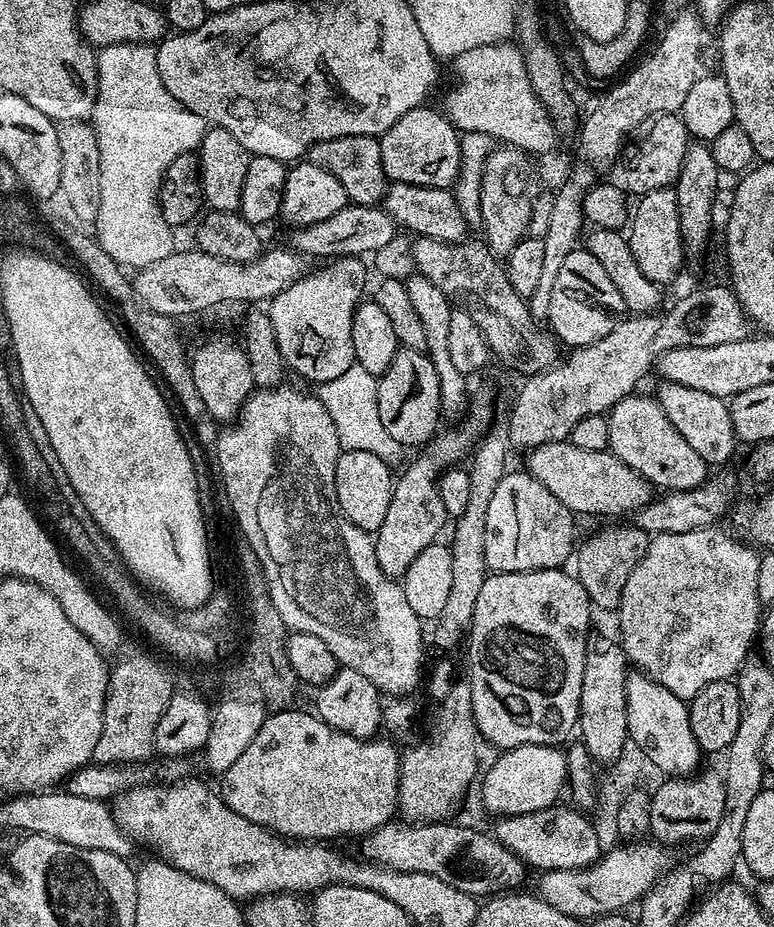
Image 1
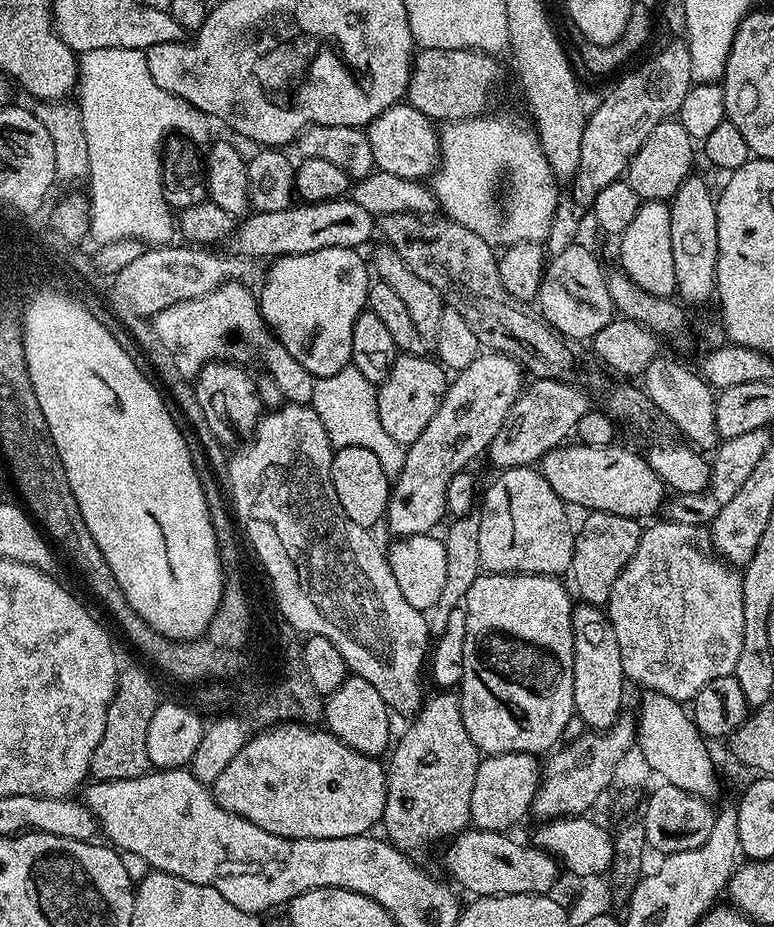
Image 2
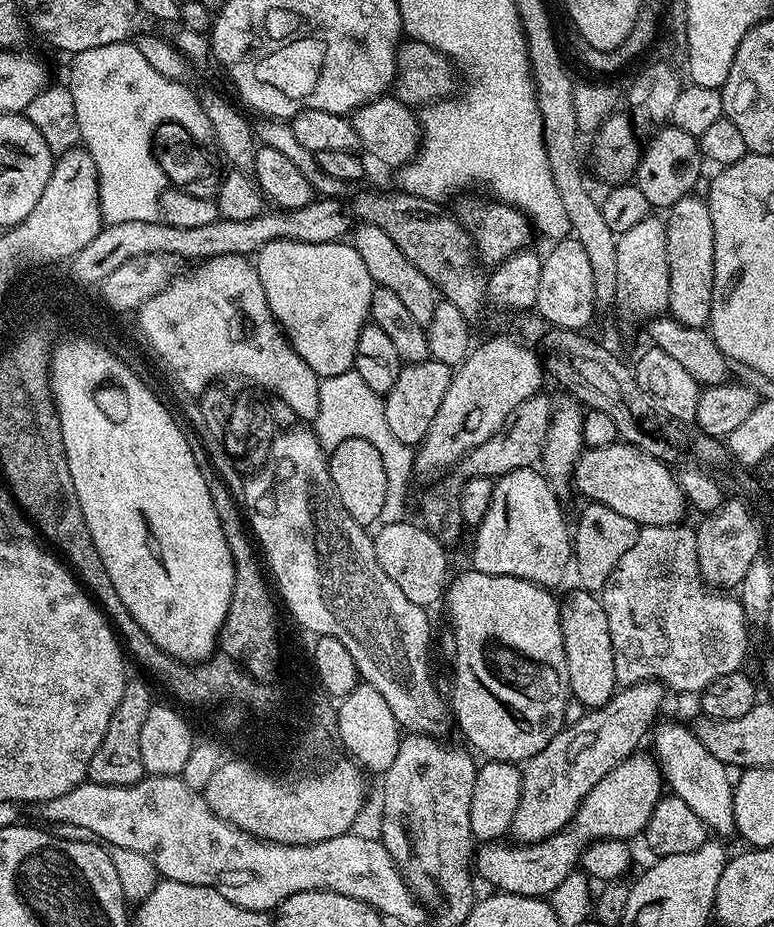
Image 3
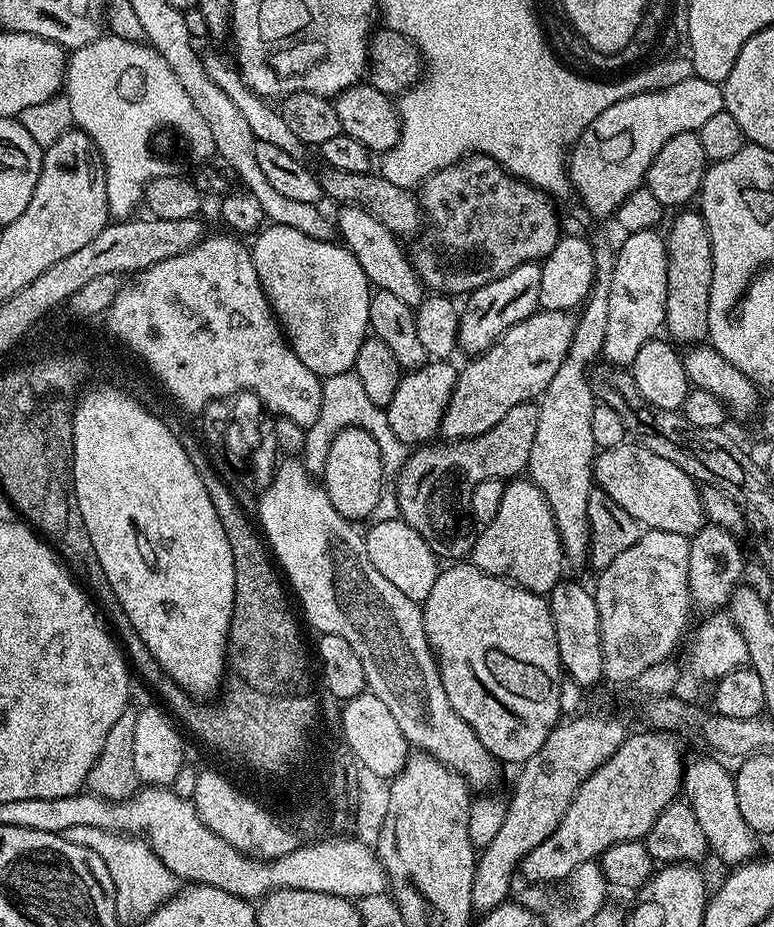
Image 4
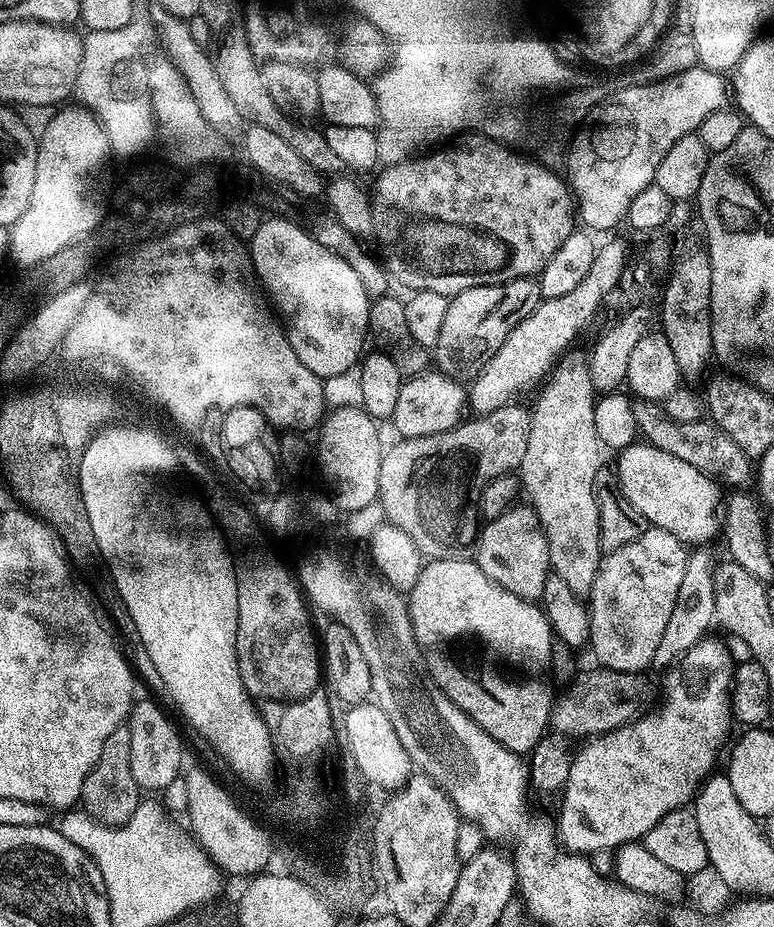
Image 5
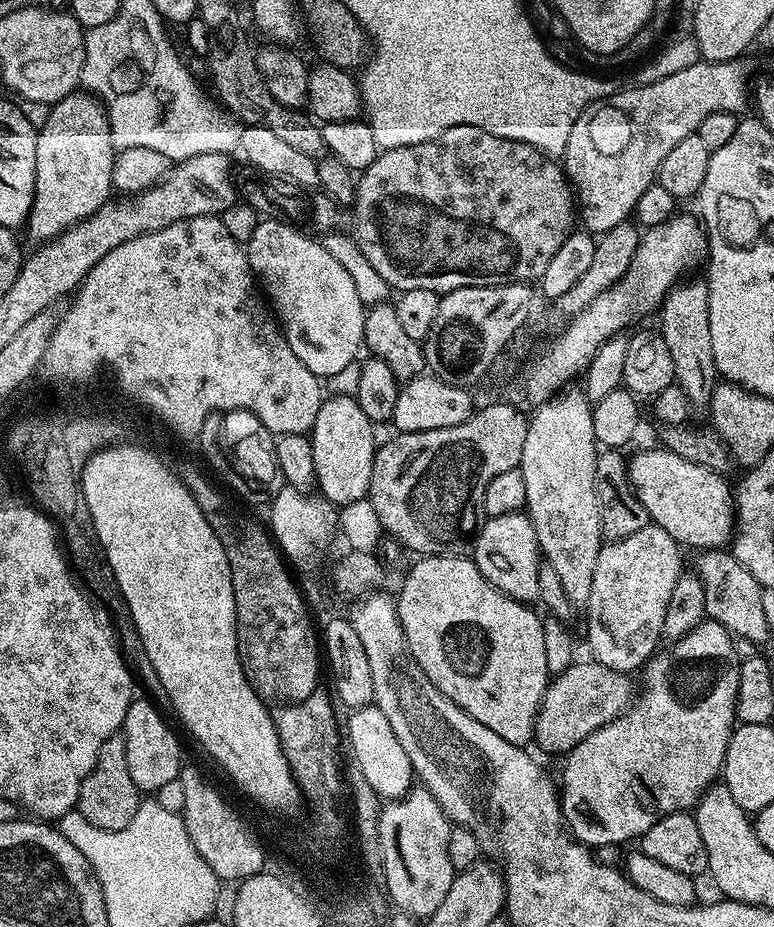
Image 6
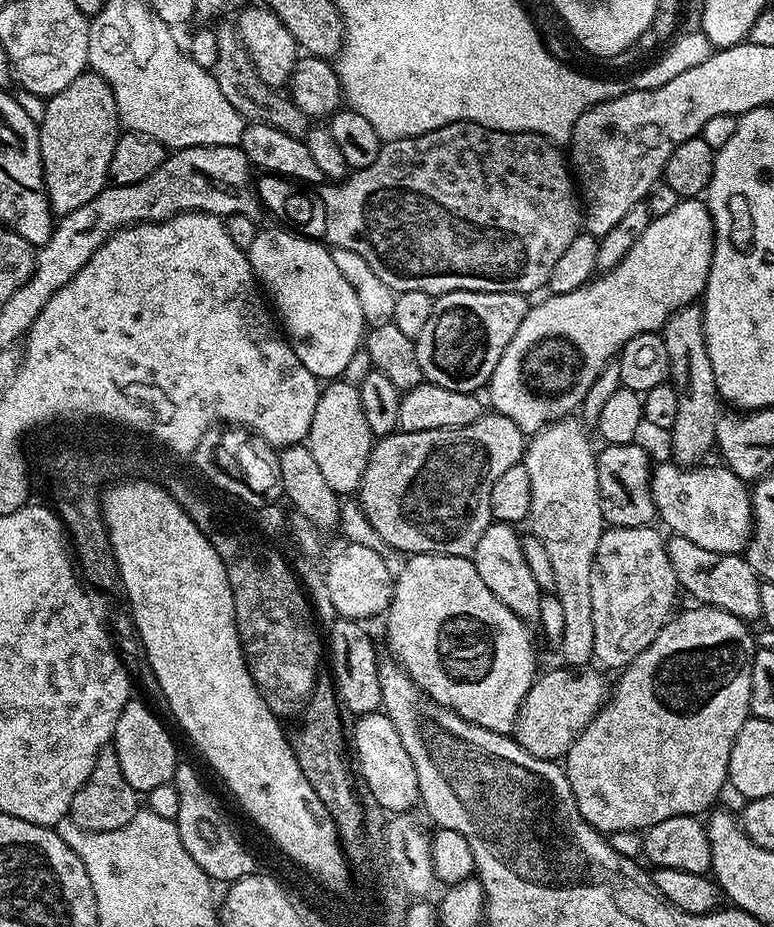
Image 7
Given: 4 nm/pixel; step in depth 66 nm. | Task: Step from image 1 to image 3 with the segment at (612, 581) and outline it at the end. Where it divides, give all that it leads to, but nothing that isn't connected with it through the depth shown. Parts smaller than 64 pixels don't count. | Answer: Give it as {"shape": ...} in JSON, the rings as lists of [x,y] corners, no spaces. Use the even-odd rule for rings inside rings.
{"shape":[[[588,502],[583,505],[580,517],[574,520],[574,576],[578,579],[579,587],[587,592],[599,593],[614,574],[614,566],[622,559],[622,554],[634,546],[638,538],[641,525],[633,522],[630,518],[618,514],[618,510],[610,510],[610,506]]]}

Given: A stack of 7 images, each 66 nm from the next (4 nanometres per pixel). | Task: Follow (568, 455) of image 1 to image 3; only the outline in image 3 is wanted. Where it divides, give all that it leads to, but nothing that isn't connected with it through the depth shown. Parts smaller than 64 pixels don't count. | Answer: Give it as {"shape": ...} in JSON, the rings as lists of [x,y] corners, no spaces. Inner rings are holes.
{"shape":[[[617,442],[605,448],[588,448],[580,453],[580,461],[576,463],[574,488],[585,496],[583,498],[585,501],[610,506],[610,510],[618,510],[618,514],[623,514],[624,517],[645,528],[680,524],[683,521],[684,511],[689,511],[690,505],[684,499],[679,479],[668,467],[665,461],[646,454],[634,444]]]}

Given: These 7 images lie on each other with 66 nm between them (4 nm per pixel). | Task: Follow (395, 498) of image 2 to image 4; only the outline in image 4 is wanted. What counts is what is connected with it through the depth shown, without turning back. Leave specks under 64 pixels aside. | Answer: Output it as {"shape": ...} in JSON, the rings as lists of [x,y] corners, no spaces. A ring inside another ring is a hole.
{"shape":[[[537,310],[525,320],[519,320],[513,328],[507,328],[496,343],[459,369],[439,435],[448,442],[481,436],[498,426],[514,406],[543,396],[546,386],[550,386],[550,378],[558,374],[558,366],[562,366],[570,350],[575,329],[576,316],[572,312],[543,310]]]}

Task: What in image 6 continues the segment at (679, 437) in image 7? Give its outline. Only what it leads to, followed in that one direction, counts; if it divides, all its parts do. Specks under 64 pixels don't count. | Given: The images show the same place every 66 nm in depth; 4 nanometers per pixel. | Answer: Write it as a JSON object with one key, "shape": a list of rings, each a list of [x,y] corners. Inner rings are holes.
{"shape":[[[707,279],[688,280],[670,289],[659,309],[660,337],[670,350],[670,359],[674,362],[674,383],[686,394],[693,409],[703,409],[710,402],[712,391],[718,383],[718,373],[714,362],[714,350],[710,346],[710,294]]]}

